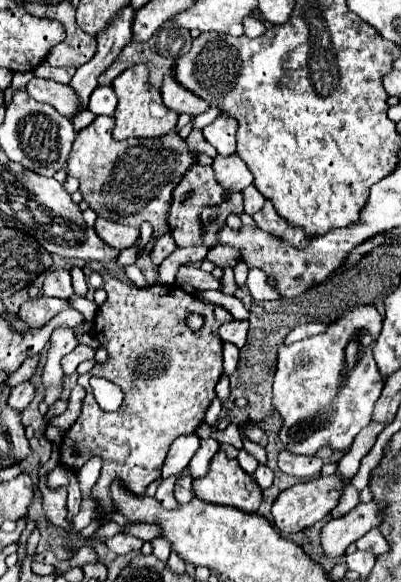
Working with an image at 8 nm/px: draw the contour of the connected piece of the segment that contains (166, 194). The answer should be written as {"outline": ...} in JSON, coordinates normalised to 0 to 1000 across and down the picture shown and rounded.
{"outline":[[[237,201],[222,218],[192,229],[167,273],[167,301],[197,308],[207,345],[217,345],[247,373],[327,390],[347,390],[357,380],[372,380],[387,393],[382,404],[401,407],[421,397],[416,363],[426,332],[456,297],[486,280],[486,266],[436,222],[397,239],[287,242],[277,235],[282,215],[282,201]]]}

